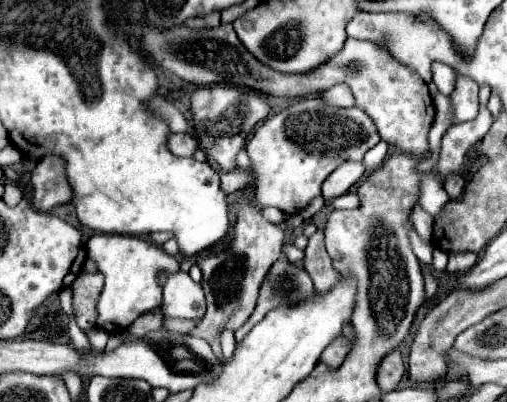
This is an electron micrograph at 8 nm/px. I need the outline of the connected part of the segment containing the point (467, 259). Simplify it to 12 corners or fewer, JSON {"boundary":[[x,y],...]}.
{"boundary":[[473,252],[450,253],[446,270],[466,272],[478,260]]}

